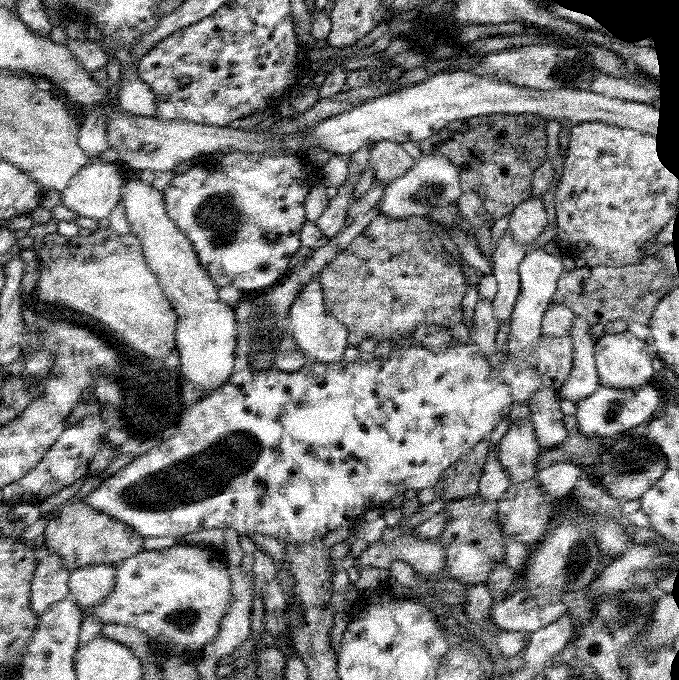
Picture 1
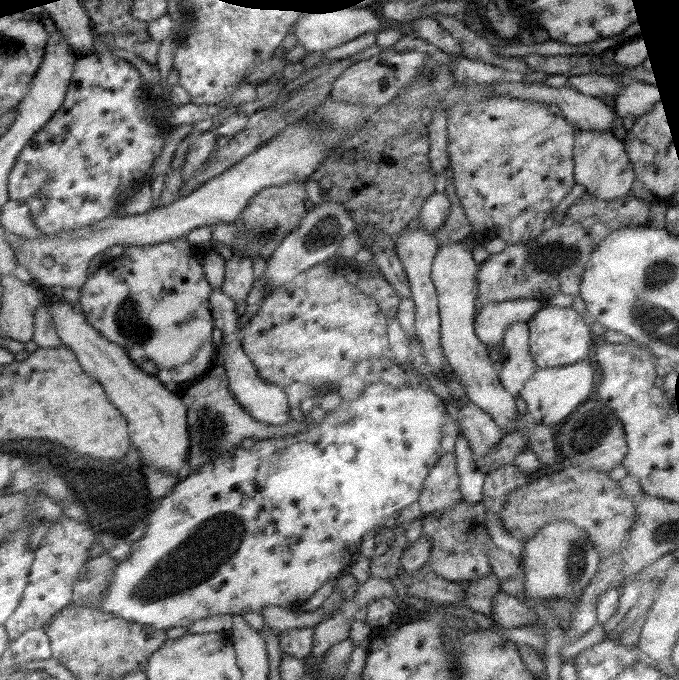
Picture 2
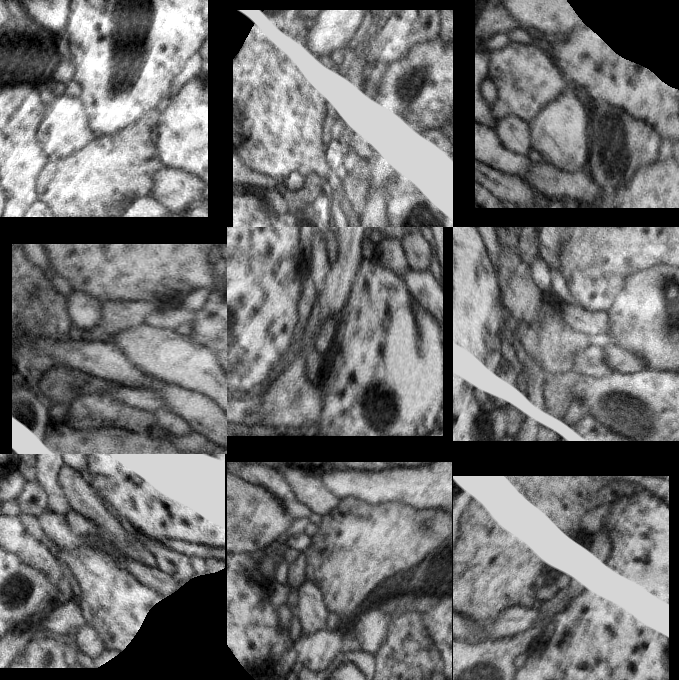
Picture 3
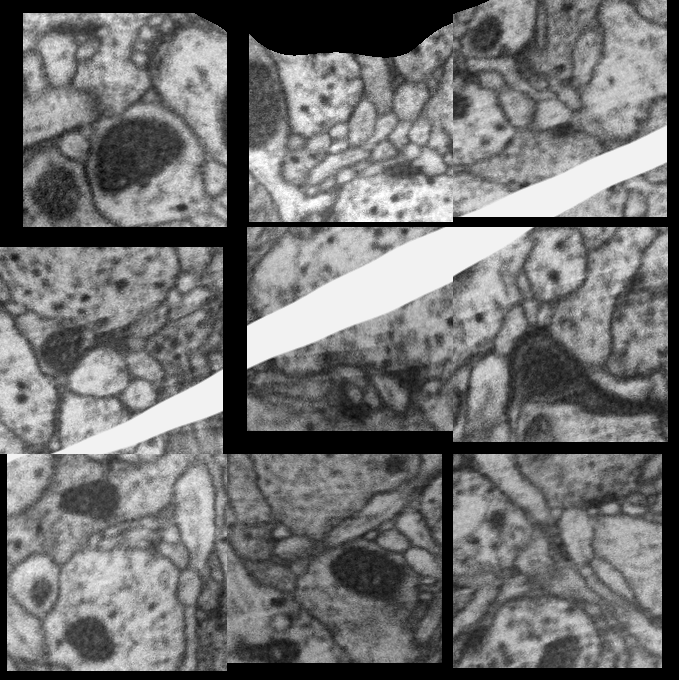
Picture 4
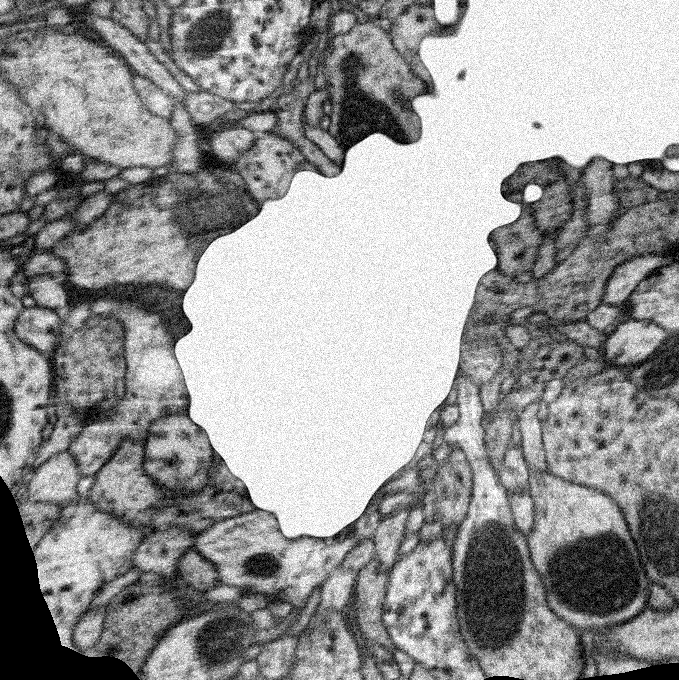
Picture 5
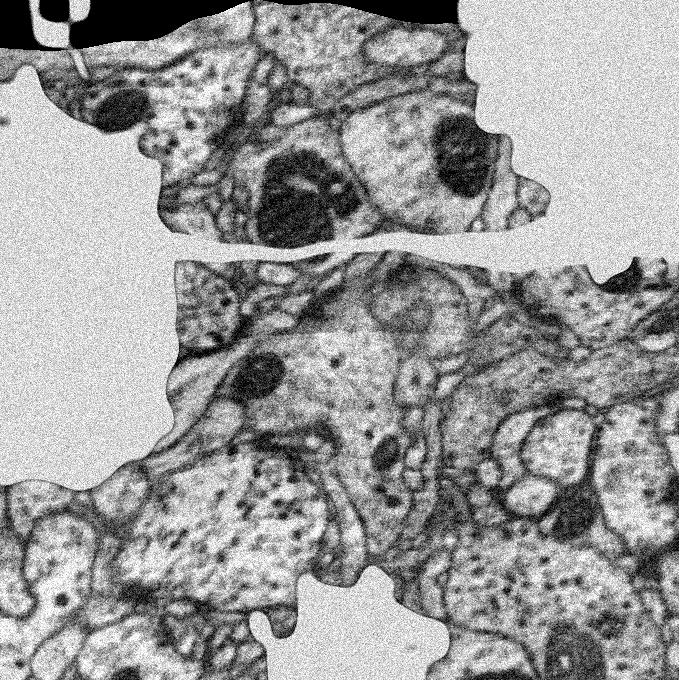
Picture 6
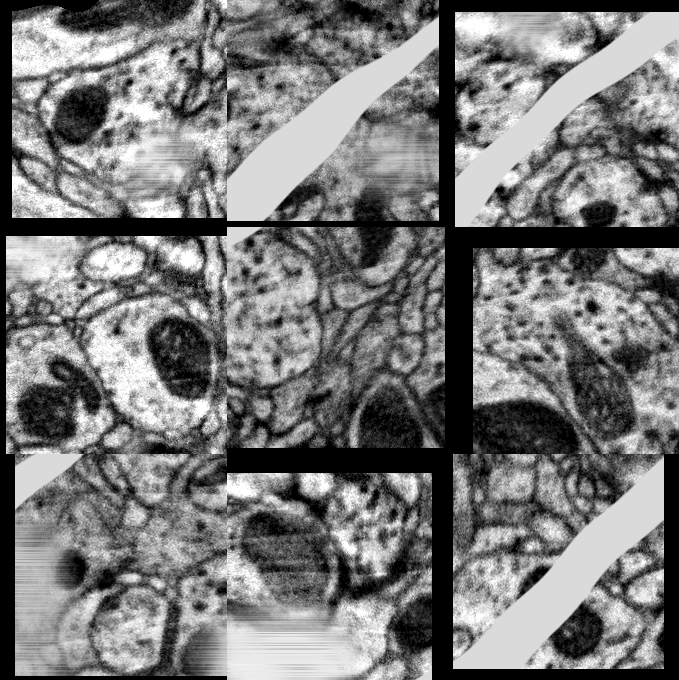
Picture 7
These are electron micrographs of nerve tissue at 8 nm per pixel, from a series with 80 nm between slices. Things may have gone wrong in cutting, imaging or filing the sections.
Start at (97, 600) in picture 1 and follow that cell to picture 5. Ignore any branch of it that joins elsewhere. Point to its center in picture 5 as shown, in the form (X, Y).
(202, 574)

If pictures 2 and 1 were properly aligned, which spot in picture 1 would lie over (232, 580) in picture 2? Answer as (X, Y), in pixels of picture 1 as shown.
(236, 502)

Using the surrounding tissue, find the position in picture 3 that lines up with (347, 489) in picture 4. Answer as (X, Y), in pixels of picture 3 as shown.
(476, 560)

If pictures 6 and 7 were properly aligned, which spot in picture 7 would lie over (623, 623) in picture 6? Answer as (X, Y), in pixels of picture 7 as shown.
(646, 356)

